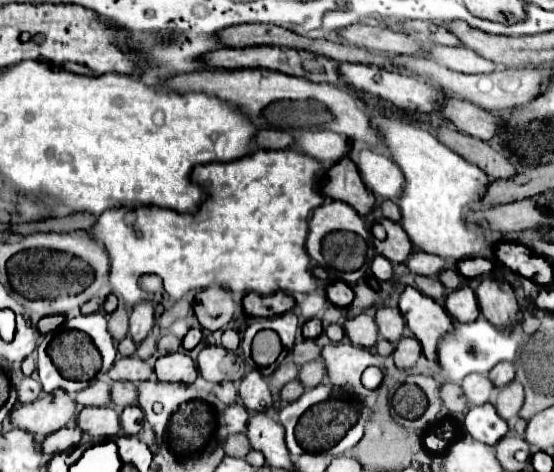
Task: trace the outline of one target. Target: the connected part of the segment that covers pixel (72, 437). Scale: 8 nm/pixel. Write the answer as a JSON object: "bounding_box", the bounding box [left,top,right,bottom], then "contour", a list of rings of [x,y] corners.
{"bounding_box":[42,425,82,455],"contour":[[[72,425],[72,429],[70,429],[70,427],[64,427],[64,429],[52,433],[50,437],[44,439],[44,443],[42,443],[42,451],[48,453],[48,455],[52,455],[52,453],[60,453],[60,451],[66,451],[68,447],[78,445],[80,439],[82,439],[82,431],[80,431],[76,425]]]}

